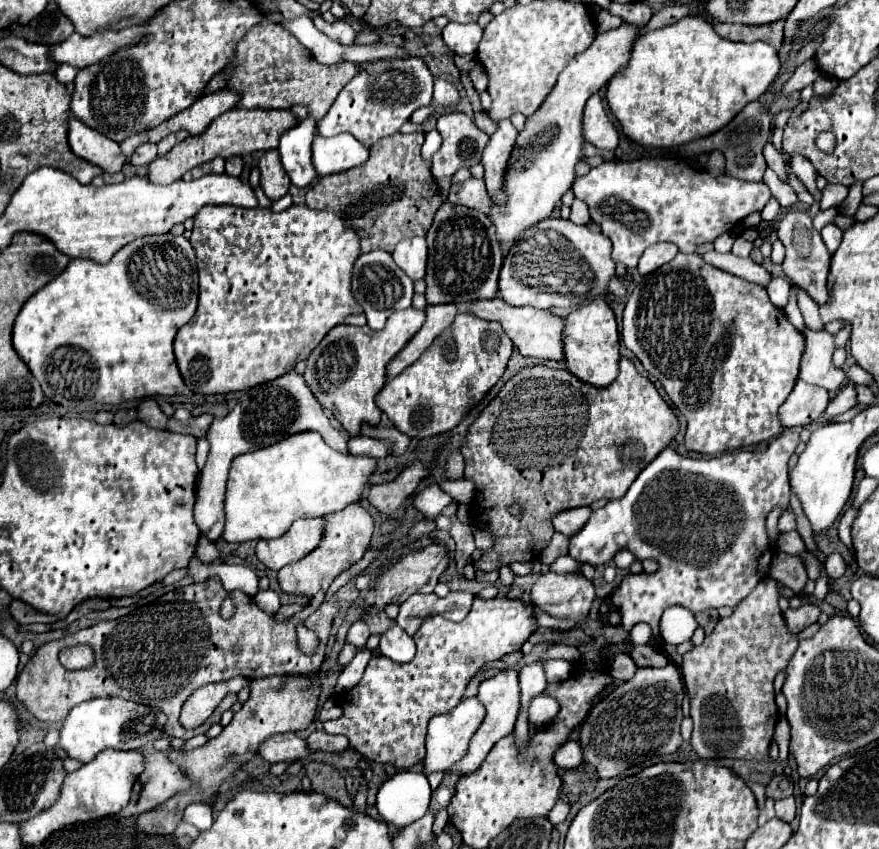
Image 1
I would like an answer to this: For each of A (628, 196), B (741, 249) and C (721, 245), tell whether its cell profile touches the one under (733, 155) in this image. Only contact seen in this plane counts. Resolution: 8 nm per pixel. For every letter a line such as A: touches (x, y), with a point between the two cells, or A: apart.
A: touches (742, 179)
B: apart
C: apart

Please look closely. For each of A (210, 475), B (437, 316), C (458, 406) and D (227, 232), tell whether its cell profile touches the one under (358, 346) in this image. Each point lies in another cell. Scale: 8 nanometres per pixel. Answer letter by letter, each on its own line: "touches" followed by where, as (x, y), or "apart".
A: touches (311, 391)
B: touches (405, 344)
C: touches (376, 395)
D: touches (322, 339)

